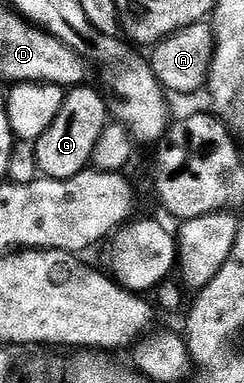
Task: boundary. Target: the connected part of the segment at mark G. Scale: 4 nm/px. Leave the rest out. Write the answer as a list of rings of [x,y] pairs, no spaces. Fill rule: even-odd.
[[[73,87],[66,92],[63,99],[63,107],[59,107],[59,113],[55,115],[55,119],[47,131],[43,131],[43,135],[35,143],[37,149],[37,165],[35,161],[35,169],[38,169],[38,174],[50,177],[51,179],[71,179],[77,173],[86,172],[87,166],[93,158],[95,143],[98,142],[99,135],[105,129],[107,124],[107,101],[104,96],[101,97],[95,90],[90,87]]]

